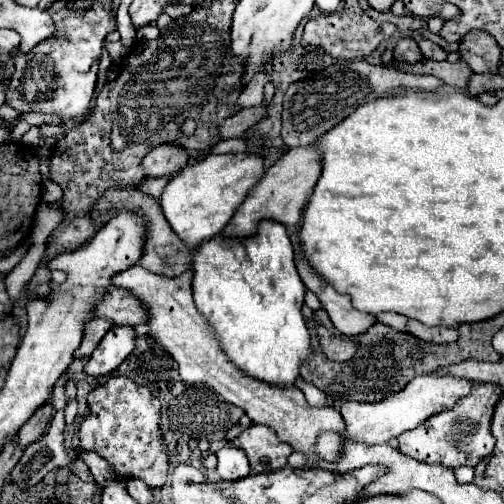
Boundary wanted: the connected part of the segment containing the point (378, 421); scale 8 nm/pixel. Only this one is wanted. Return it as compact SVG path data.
M425 374L425 376L417 376L413 378L401 392L397 392L395 396L389 396L385 400L379 402L343 402L339 412L345 420L345 430L343 432L323 432L317 436L317 444L315 444L315 460L317 462L335 462L341 456L343 444L345 440L353 440L353 442L363 442L367 446L375 446L381 442L387 442L391 438L397 438L399 434L403 434L405 430L413 430L417 428L421 422L425 422L425 418L443 412L445 408L451 408L457 400L461 400L463 396L469 394L469 388L473 384L467 380L459 380L453 376L435 376L435 374Z

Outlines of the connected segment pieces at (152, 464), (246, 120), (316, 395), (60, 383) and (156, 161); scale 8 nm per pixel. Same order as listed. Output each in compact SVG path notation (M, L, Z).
M111 376L103 386L91 390L87 404L89 416L79 428L81 448L105 458L117 478L139 478L151 488L167 486L171 460L159 428L161 402L149 392L149 388L135 384L127 376Z
M267 104L253 106L253 108L243 108L235 116L227 118L225 124L221 126L221 138L235 138L243 136L253 124L261 122L267 118Z
M297 378L297 380L295 380L295 386L297 386L299 390L303 390L307 402L309 402L311 406L329 406L329 404L325 402L325 394L323 394L323 390L319 390L315 384L305 382L303 378Z
M66 371L61 375L59 380L57 380L57 382L54 385L51 399L52 399L53 408L56 411L61 410L66 406L66 398L64 394L64 384L67 378L68 378L68 373Z
M161 144L145 156L143 168L149 178L169 176L169 174L179 172L187 164L187 160L189 160L187 148L179 144Z

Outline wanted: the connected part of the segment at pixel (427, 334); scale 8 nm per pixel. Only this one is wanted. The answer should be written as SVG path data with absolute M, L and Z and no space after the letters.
M409 320L407 322L407 332L423 342L431 342L431 344L449 344L457 340L457 328L447 328L447 326L425 326L417 320Z

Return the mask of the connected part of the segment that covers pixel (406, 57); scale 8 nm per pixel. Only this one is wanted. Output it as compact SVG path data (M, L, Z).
M401 38L397 48L395 48L395 60L403 60L403 62L417 62L421 60L421 52L419 52L419 46L413 42L413 40L407 40L407 38Z

